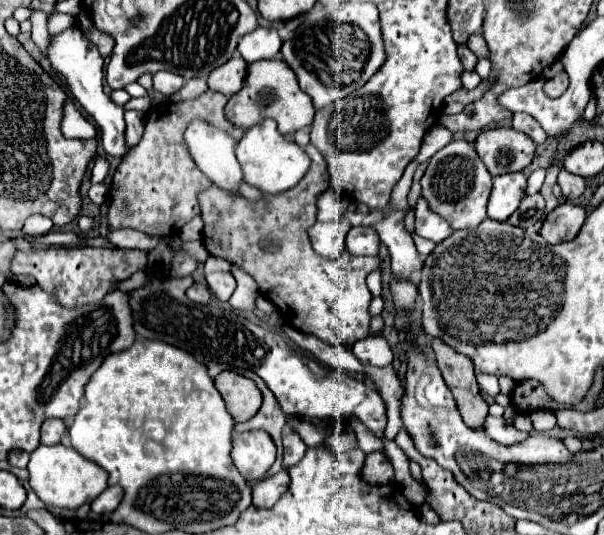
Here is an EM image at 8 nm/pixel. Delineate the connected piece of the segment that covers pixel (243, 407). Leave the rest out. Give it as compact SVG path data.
M220 372L214 378L218 392L222 394L226 408L234 422L246 422L252 418L262 404L262 394L256 388L254 380L238 374L238 372Z

